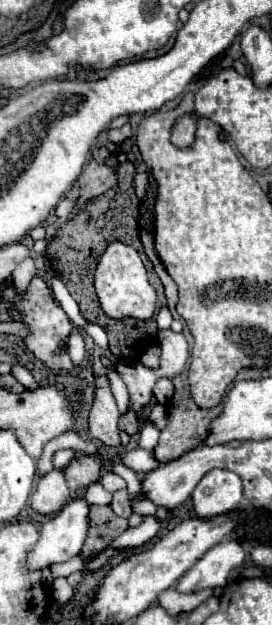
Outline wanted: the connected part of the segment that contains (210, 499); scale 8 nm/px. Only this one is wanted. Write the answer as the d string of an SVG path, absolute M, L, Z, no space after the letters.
M213 469L199 481L191 497L197 515L207 519L235 509L243 497L243 485L239 475L225 469Z

